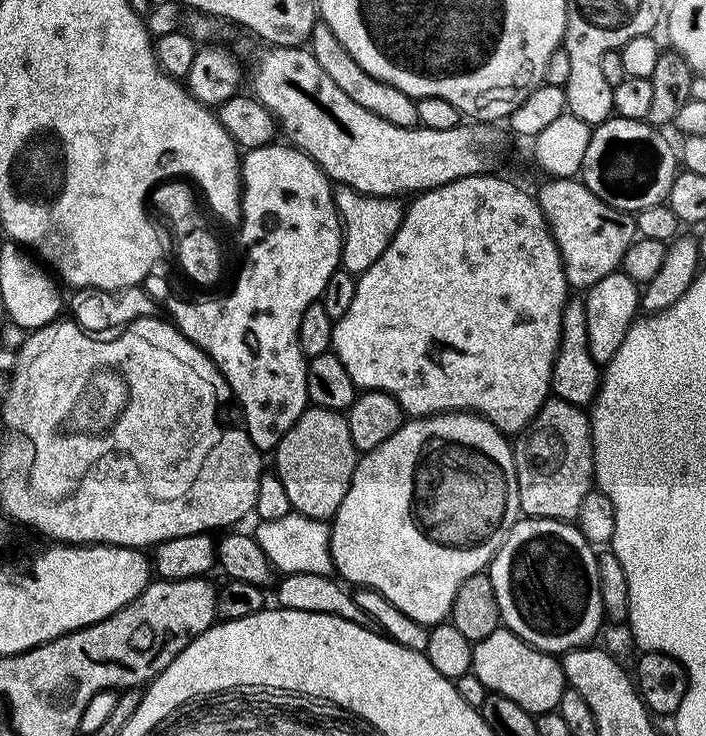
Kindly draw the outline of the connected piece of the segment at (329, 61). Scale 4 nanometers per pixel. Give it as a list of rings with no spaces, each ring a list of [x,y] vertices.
[[[317,22],[312,31],[310,51],[312,57],[318,62],[318,66],[322,66],[322,70],[326,70],[326,75],[349,98],[354,98],[354,102],[358,102],[358,106],[362,106],[362,110],[370,110],[370,114],[378,114],[378,118],[382,118],[394,126],[414,128],[419,125],[416,100],[402,90],[366,74],[366,70],[362,70],[362,66],[358,66],[358,62],[354,62],[354,58],[350,58],[350,50],[346,50],[346,46],[342,46],[342,42],[338,42],[338,38],[334,38],[334,30],[330,30],[330,26]]]

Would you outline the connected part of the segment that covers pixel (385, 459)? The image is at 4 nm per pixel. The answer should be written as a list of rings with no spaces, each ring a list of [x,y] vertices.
[[[438,412],[434,416],[408,418],[397,432],[390,434],[390,438],[382,442],[382,446],[363,453],[357,459],[350,490],[346,490],[346,498],[342,498],[342,506],[338,506],[336,515],[330,521],[332,566],[335,575],[341,581],[356,588],[378,590],[382,598],[390,598],[390,602],[394,602],[394,606],[398,606],[402,614],[410,614],[414,622],[429,626],[443,624],[449,619],[452,603],[462,582],[471,575],[478,575],[487,569],[492,563],[492,555],[502,546],[502,542],[508,537],[508,531],[514,527],[517,520],[521,519],[521,516],[516,457],[513,445],[505,433],[496,429],[486,417],[477,416],[474,412]]]

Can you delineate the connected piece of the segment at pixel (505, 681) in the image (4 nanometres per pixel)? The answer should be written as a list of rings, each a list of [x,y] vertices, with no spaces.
[[[503,626],[496,628],[489,637],[473,643],[471,673],[489,692],[502,694],[502,698],[511,698],[522,706],[522,710],[533,714],[554,712],[566,687],[560,660],[553,653],[530,646],[518,638],[518,634]]]

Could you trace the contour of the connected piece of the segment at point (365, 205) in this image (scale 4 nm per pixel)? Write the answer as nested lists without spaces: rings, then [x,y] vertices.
[[[336,184],[332,193],[342,228],[340,268],[353,274],[370,270],[370,266],[374,266],[374,262],[378,262],[378,258],[382,258],[382,250],[386,250],[386,246],[390,246],[398,226],[402,226],[405,205],[397,197],[371,196],[345,184]]]

